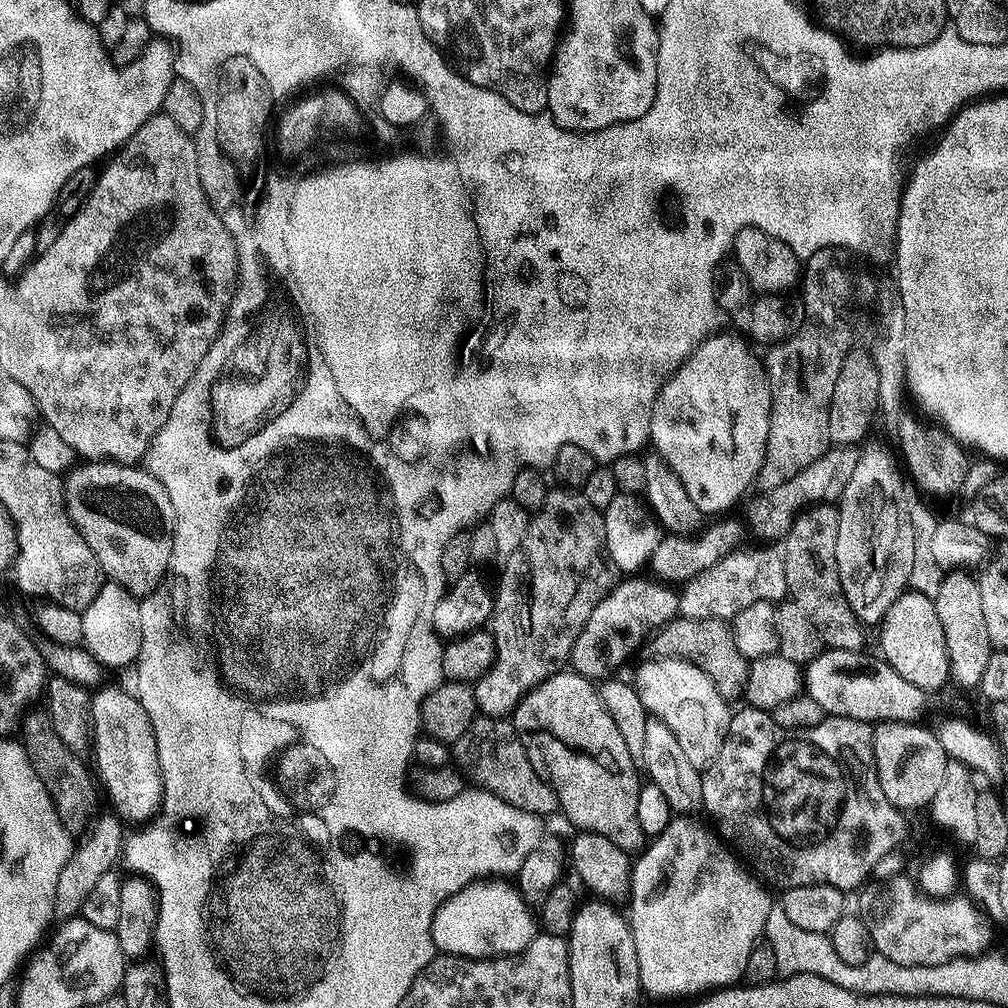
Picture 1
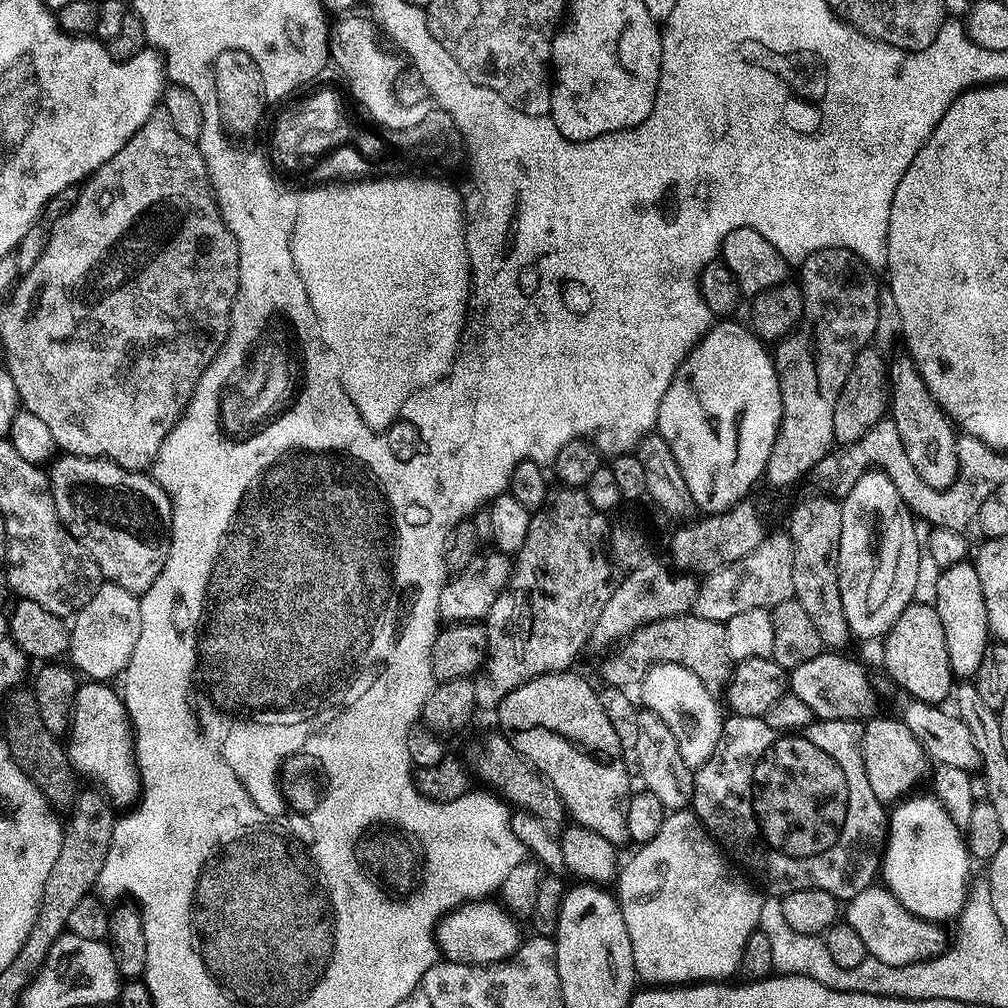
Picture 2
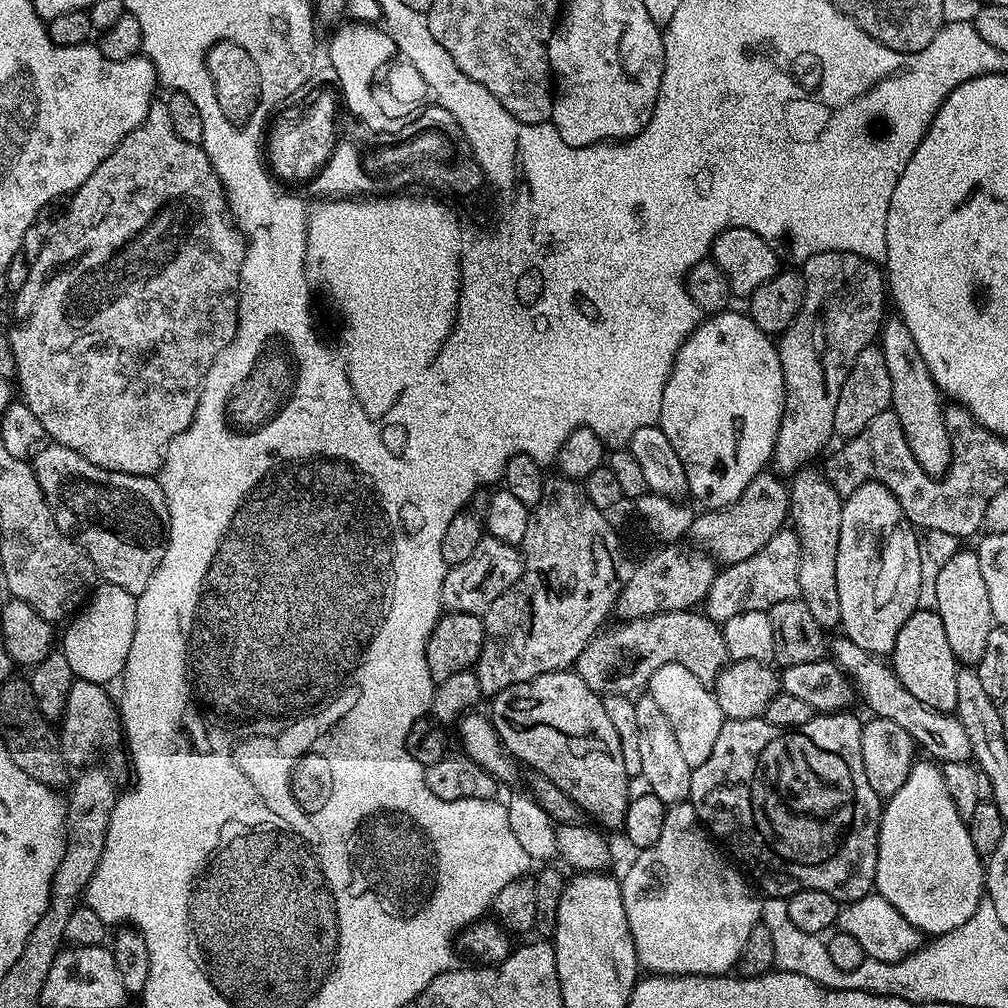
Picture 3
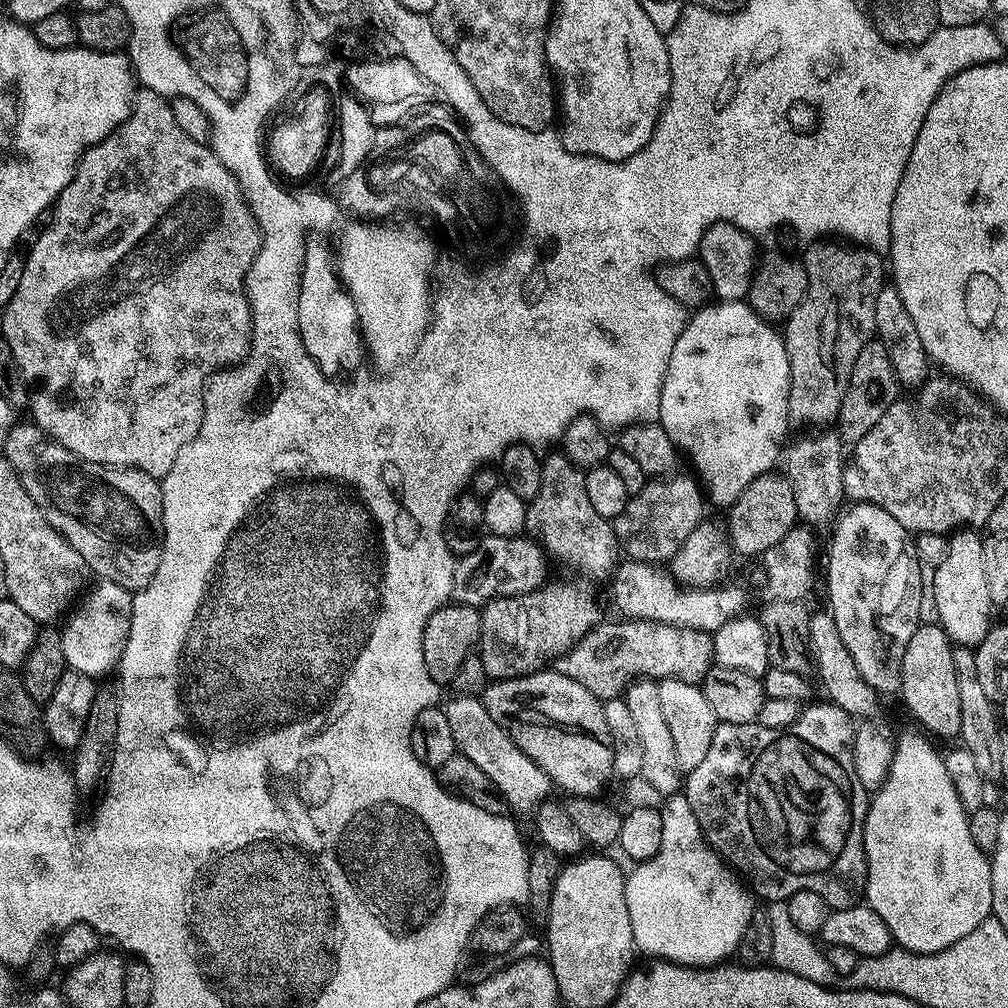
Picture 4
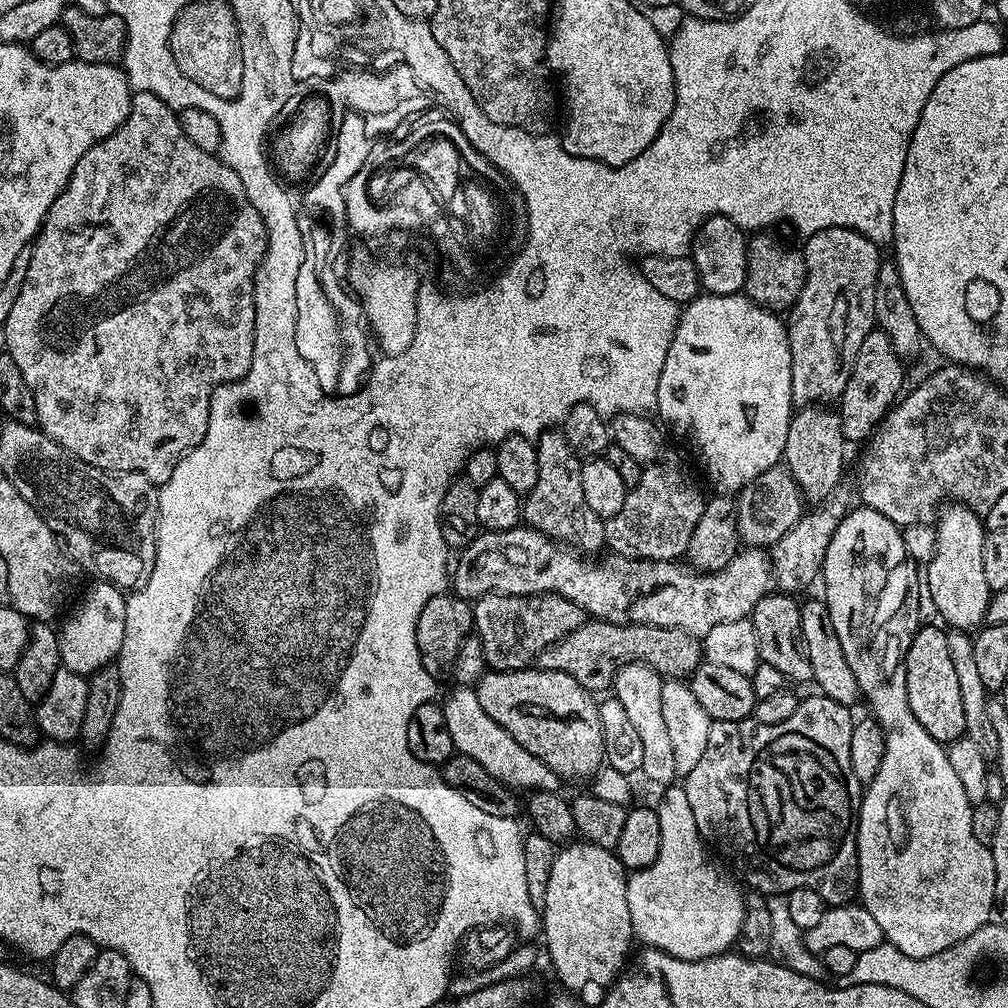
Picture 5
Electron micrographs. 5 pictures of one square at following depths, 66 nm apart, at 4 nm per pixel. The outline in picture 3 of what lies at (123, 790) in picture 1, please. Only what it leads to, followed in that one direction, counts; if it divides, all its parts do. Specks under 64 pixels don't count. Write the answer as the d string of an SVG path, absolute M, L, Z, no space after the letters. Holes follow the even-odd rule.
M73 679L66 698L66 710L58 721L60 751L73 769L83 769L91 761L88 759L95 754L96 748L112 748L116 743L121 743L122 725L118 708L113 697L112 700L108 697L108 691L103 684Z

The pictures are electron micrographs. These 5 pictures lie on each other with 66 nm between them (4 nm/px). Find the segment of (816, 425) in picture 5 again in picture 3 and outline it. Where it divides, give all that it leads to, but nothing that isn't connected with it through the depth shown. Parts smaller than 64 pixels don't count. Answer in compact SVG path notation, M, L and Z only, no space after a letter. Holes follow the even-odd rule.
M805 466L791 477L790 524L800 543L800 553L798 554L799 599L806 602L810 614L814 614L814 622L818 622L820 628L836 630L840 628L836 563L838 562L838 534L842 530L844 500L837 485L821 469L820 472L816 466Z

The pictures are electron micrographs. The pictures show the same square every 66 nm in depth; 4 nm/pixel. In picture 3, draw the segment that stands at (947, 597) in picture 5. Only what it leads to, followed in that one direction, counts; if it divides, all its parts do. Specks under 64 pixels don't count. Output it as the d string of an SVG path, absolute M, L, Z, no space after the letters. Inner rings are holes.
M961 550L950 558L950 562L940 565L937 580L938 602L936 612L942 618L942 626L946 626L946 638L950 642L950 650L954 650L957 661L964 666L976 666L986 649L987 636L994 627L990 610L990 594L986 594L986 582L982 579L982 570L978 566L975 551Z

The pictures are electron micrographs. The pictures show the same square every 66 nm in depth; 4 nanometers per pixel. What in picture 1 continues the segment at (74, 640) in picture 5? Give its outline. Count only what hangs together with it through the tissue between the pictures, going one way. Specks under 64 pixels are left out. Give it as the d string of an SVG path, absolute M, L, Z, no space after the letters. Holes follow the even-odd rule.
M105 582L98 590L94 602L82 613L82 644L88 653L105 669L135 665L142 646L142 614L140 600L121 584Z

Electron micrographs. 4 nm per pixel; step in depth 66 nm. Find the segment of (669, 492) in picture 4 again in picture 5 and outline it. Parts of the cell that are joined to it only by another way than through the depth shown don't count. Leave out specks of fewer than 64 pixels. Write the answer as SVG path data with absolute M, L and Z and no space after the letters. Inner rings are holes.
M657 462L654 464L647 465L641 471L640 477L638 478L638 486L628 489L626 494L626 502L622 502L622 510L618 510L618 514L614 514L614 518L610 518L604 525L604 540L607 547L611 549L615 555L627 556L629 560L666 560L669 562L676 562L681 559L687 553L688 547L690 546L690 538L694 534L694 530L698 526L698 522L702 518L704 509L706 507L706 496L700 493L700 488L679 468L676 464L664 464L665 462Z

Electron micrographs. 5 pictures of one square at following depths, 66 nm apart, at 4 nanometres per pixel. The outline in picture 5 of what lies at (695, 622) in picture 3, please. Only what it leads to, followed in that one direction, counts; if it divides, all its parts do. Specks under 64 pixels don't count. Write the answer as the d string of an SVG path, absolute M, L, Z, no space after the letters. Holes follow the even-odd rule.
M589 619L581 624L580 628L557 644L551 644L544 653L538 657L539 667L547 672L564 672L574 682L593 694L599 694L613 687L615 678L620 669L627 664L645 664L665 678L688 678L700 667L702 663L702 644L695 636L677 628L659 628L653 624L612 624L608 620Z

